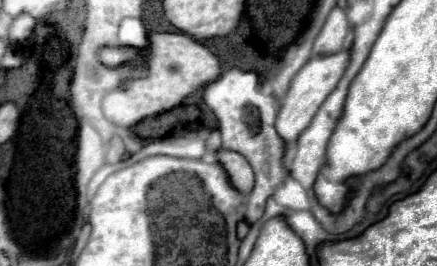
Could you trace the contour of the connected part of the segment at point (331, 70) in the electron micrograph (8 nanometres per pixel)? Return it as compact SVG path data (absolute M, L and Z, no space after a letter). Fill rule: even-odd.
M350 44L344 50L336 52L336 54L312 56L310 62L296 74L286 98L282 100L282 110L278 112L278 118L276 118L278 134L282 134L282 138L286 138L286 144L296 140L300 136L300 132L310 124L310 120L314 118L314 114L320 108L320 104L336 88L336 84L342 78L348 62L350 62Z

